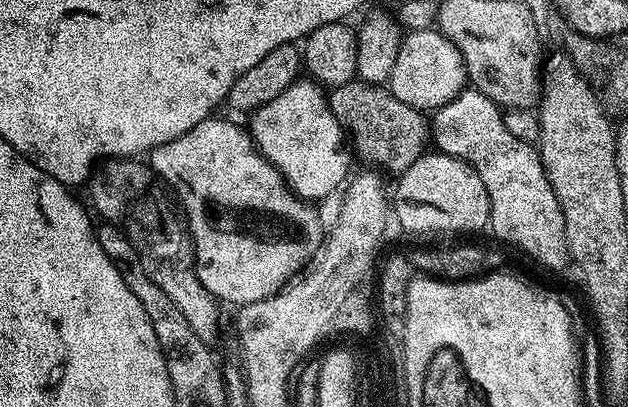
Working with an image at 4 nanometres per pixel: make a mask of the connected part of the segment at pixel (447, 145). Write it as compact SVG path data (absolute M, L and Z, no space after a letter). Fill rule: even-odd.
M465 89L431 116L430 139L434 147L436 143L439 154L460 159L482 177L490 205L490 231L497 235L495 238L509 248L525 251L534 262L560 271L569 266L570 256L558 197L550 189L539 150L514 137L506 129L504 116L505 112L490 97L475 89Z

